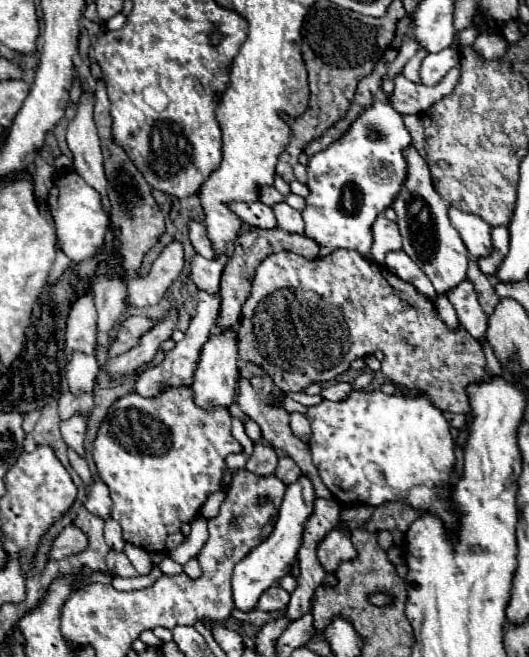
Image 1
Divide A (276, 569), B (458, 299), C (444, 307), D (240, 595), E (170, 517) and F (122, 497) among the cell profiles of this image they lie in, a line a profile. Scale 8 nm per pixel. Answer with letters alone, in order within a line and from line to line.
A D
B
C
E F

